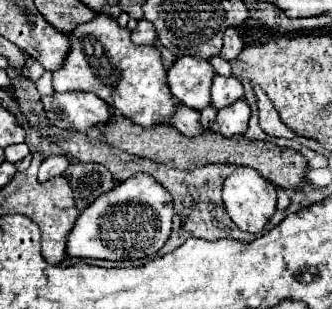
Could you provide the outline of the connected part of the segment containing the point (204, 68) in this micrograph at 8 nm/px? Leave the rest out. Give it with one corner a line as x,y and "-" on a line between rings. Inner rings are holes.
183,56
171,66
167,80
171,94
179,100
179,104
193,110
203,110
211,104
209,88
213,80
213,66
207,60

